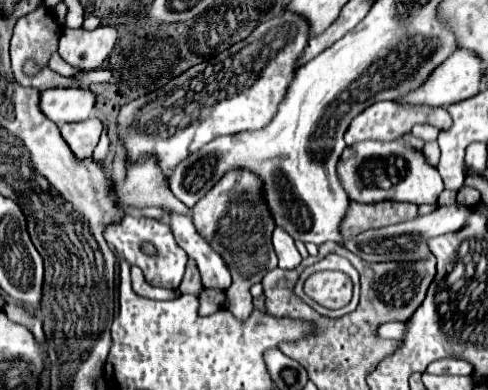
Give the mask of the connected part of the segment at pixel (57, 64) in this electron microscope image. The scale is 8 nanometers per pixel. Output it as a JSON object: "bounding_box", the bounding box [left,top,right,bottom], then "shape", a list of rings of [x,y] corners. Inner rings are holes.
{"bounding_box":[49,51,77,77],"shape":[[[57,51],[51,55],[51,59],[49,59],[49,67],[55,71],[55,73],[59,73],[59,75],[63,75],[63,77],[71,77],[71,75],[75,75],[77,71],[75,69],[71,69],[59,55],[57,55]]]}

